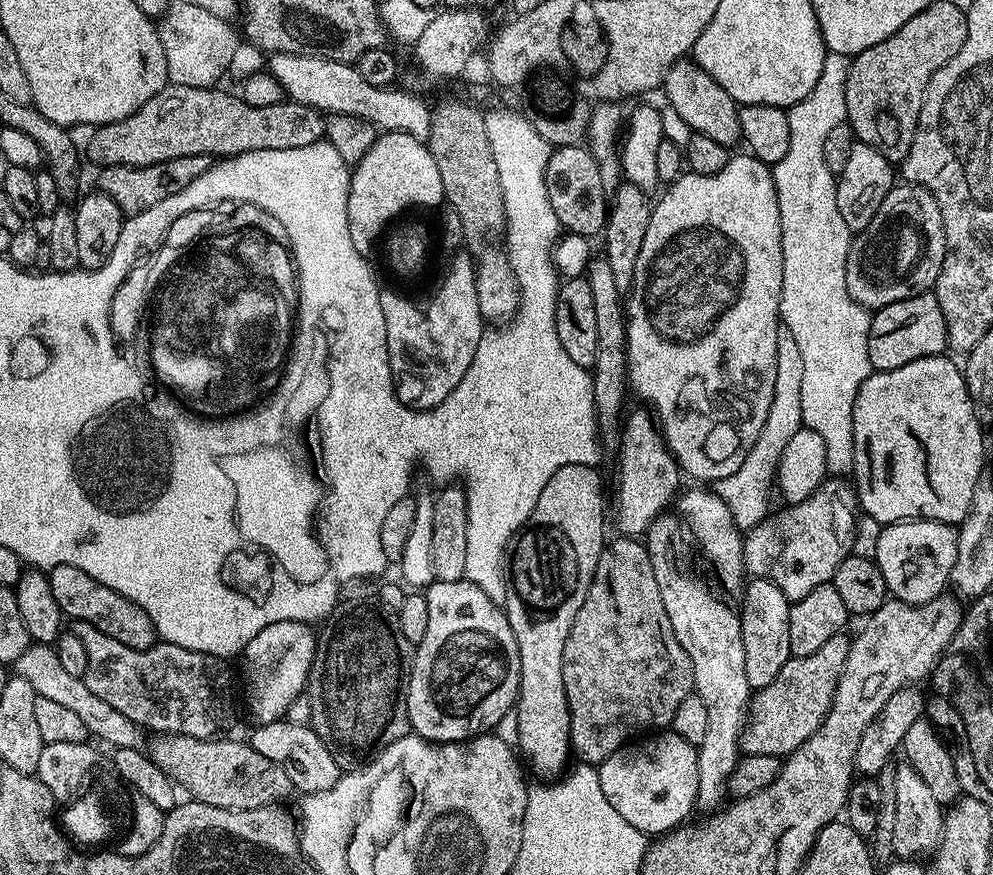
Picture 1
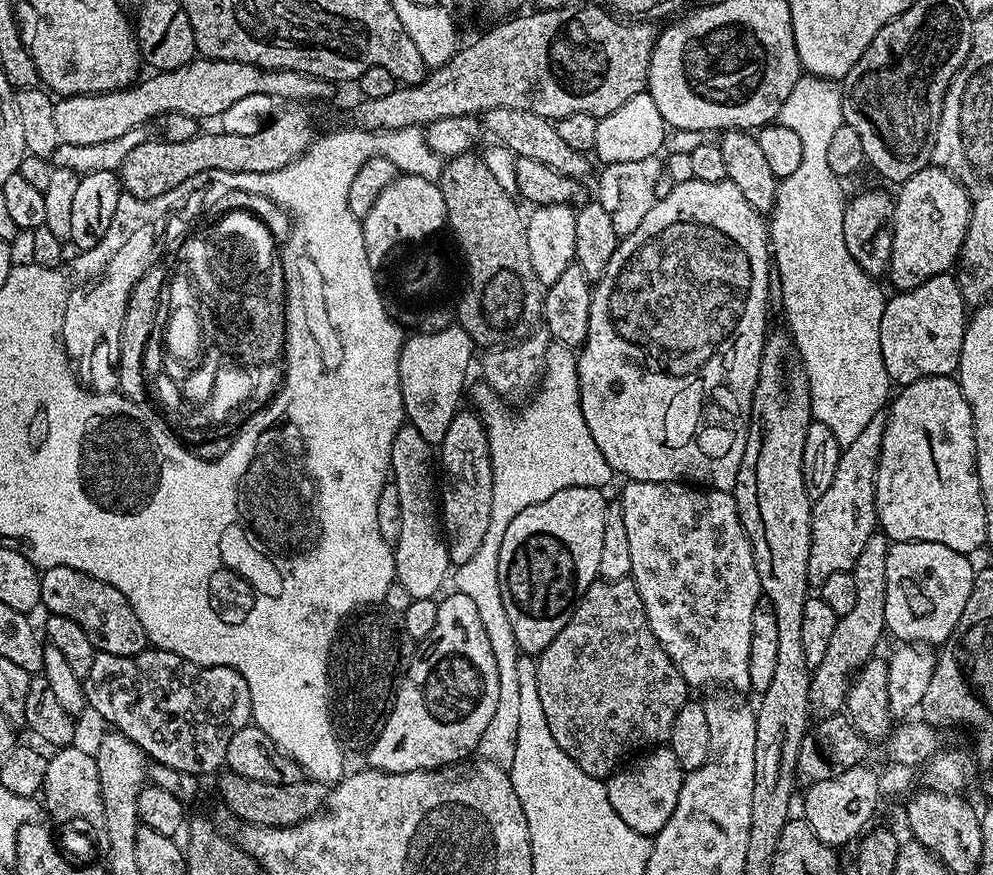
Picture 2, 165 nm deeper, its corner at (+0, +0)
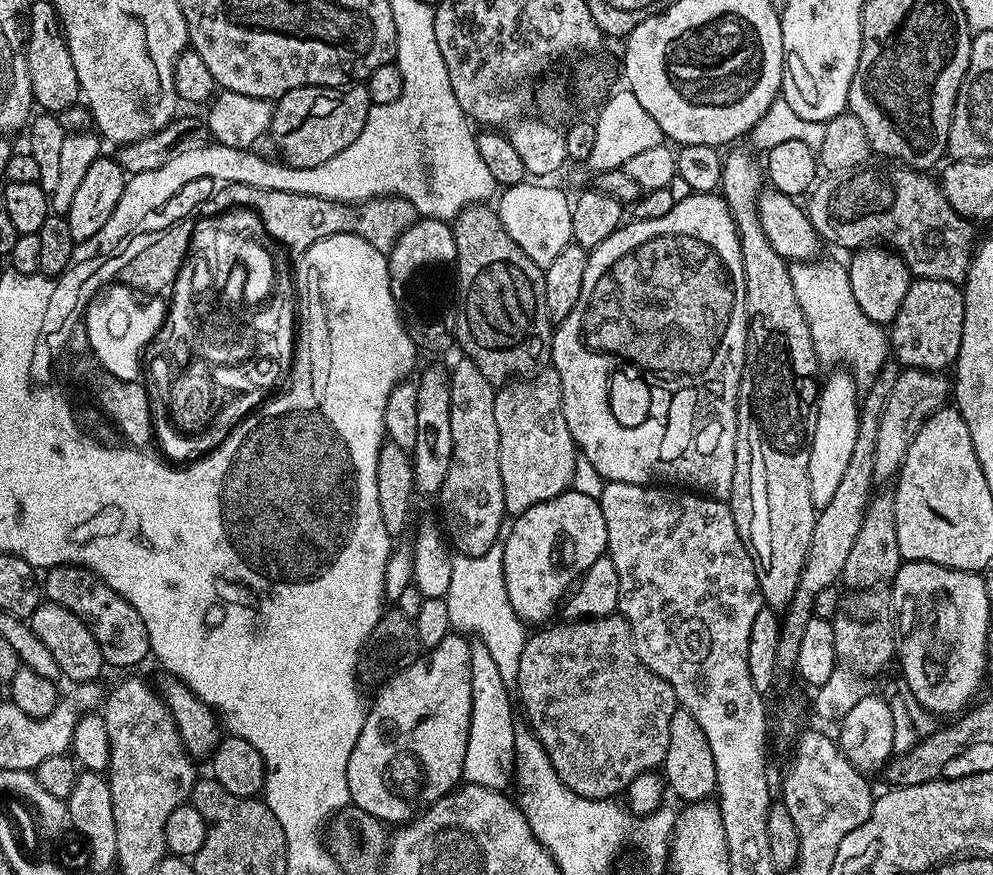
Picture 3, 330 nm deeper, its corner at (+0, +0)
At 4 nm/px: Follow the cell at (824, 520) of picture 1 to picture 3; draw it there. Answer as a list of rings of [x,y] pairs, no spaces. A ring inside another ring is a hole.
[[[904,368],[890,390],[890,398],[878,422],[878,443],[874,446],[873,481],[891,481],[900,471],[908,446],[916,436],[916,431],[924,425],[929,416],[945,407],[950,400],[950,380],[940,372],[923,372],[920,368]]]

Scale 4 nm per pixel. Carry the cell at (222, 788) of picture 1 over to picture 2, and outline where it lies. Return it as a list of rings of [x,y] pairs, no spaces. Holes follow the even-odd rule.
[[[225,771],[220,778],[220,796],[224,799],[225,806],[237,816],[237,821],[271,828],[285,828],[309,820],[325,807],[330,791],[329,785],[311,778],[302,778],[297,784],[271,784],[229,771]]]

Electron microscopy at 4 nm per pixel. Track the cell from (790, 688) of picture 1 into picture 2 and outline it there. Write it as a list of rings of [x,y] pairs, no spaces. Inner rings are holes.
[[[883,534],[872,535],[866,542],[866,546],[862,546],[862,554],[858,554],[856,566],[851,571],[854,586],[858,589],[858,602],[854,602],[850,614],[837,619],[834,626],[834,635],[830,638],[830,646],[826,646],[826,658],[822,658],[818,667],[811,669],[810,698],[812,699],[812,712],[819,714],[821,717],[837,715],[845,707],[848,688],[853,682],[853,677],[868,660],[877,655],[876,647],[879,646],[880,639],[886,636],[886,554],[889,547],[890,541]]]

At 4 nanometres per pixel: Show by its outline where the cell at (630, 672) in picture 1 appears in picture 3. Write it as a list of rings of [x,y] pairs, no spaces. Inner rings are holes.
[[[594,616],[563,623],[541,627],[529,635],[514,688],[520,691],[520,700],[528,711],[527,723],[542,742],[561,782],[582,798],[610,800],[619,797],[619,792],[627,793],[638,774],[663,765],[666,746],[670,746],[670,718],[678,707],[676,695],[670,682],[658,678],[638,658],[623,616]]]

